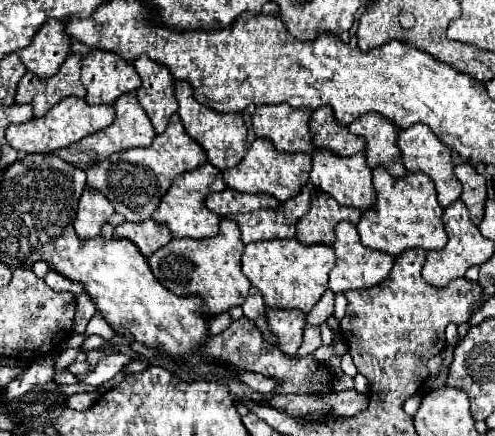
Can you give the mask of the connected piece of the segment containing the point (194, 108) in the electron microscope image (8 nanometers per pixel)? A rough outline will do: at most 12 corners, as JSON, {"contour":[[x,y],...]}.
{"contour":[[175,81],[187,135],[221,171],[245,155],[241,113],[217,113]]}

